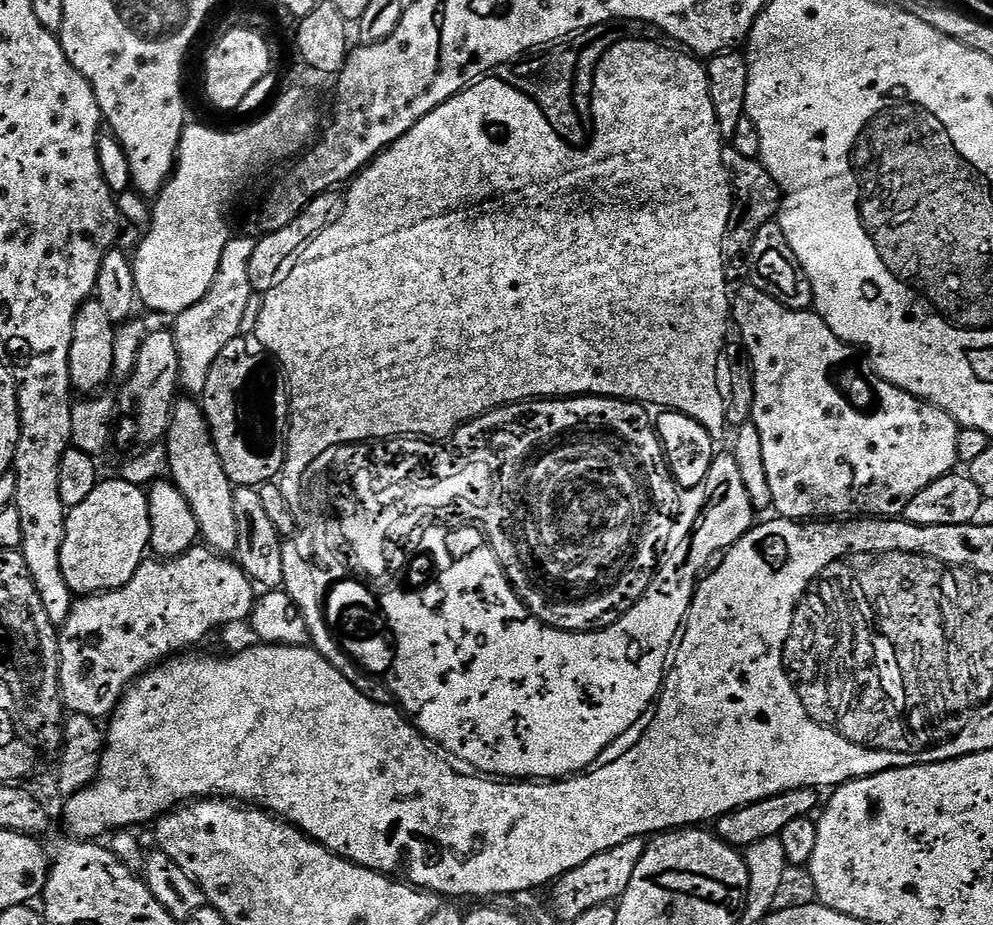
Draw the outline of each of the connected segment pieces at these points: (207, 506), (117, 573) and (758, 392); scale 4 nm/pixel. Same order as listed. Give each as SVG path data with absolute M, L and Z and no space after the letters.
M177 399L175 406L172 407L172 422L168 425L166 437L166 468L172 483L186 498L186 502L190 502L190 510L194 510L194 518L200 527L199 539L214 552L235 553L238 546L238 526L234 522L234 498L232 497L234 485L222 466L222 458L218 458L218 450L212 441L212 431L208 428L204 409L195 399Z
M108 478L101 479L100 483L96 485L96 489L91 492L90 498L86 498L86 502L82 502L78 506L67 509L64 517L64 537L62 538L61 546L61 568L62 578L65 579L66 586L69 587L71 593L77 597L95 596L97 592L109 592L115 588L126 586L126 582L130 582L130 578L134 578L134 574L138 570L138 566L143 564L150 552L150 545L152 543L152 531L150 530L150 522L148 521L148 494L141 485L131 484L122 478L116 480L108 480Z
M745 286L737 292L735 289L731 297L730 320L735 331L736 328L740 331L739 343L752 364L754 402L750 422L762 438L762 462L766 462L766 478L770 482L772 508L780 511L777 513L783 519L812 522L817 518L896 518L903 514L914 494L926 490L926 486L930 486L930 482L938 478L953 475L955 468L952 467L957 467L958 464L958 434L961 429L956 419L940 408L935 408L927 400L919 400L909 392L903 392L898 386L886 382L870 367L869 361L857 349L836 337L834 330L826 326L819 312L790 310L774 298L770 298L770 294L762 294L762 290Z

